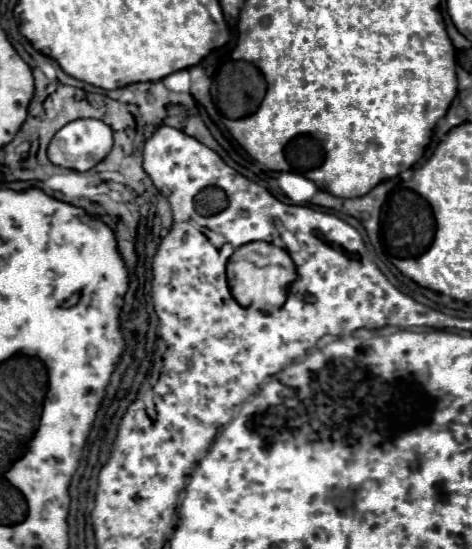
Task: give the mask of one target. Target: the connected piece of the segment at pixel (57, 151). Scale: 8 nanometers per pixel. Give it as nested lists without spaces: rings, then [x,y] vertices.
[[[93,118],[73,120],[63,126],[49,144],[49,160],[57,166],[85,172],[97,166],[113,148],[113,130]]]

